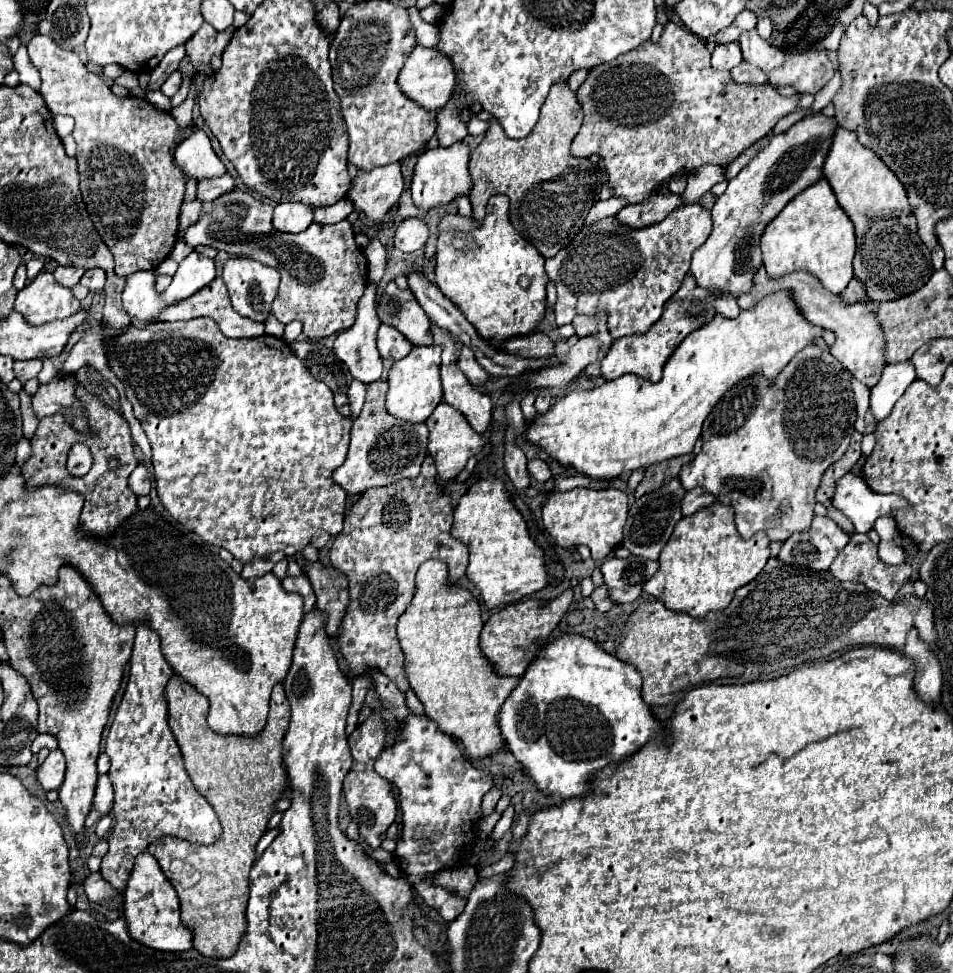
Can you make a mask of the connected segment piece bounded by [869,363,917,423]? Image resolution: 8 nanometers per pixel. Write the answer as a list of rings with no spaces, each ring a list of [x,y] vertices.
[[[899,363],[899,365],[891,365],[891,367],[883,369],[879,383],[875,387],[871,387],[869,411],[875,419],[875,423],[883,421],[891,413],[897,399],[905,393],[905,389],[915,379],[917,379],[917,375],[915,375],[915,369],[911,367],[911,363]]]

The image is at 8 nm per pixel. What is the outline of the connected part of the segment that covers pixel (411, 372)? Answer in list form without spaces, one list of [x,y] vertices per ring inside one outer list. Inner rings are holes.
[[[429,345],[429,347],[413,347],[413,351],[395,361],[389,371],[389,391],[387,391],[387,411],[397,417],[411,423],[423,423],[433,409],[441,403],[443,391],[441,391],[441,379],[439,379],[439,363],[441,363],[441,347]]]

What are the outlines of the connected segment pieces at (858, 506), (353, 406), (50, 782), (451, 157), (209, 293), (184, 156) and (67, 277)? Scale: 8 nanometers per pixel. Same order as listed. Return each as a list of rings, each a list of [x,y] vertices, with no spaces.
[[[847,473],[839,479],[837,491],[833,495],[833,507],[837,507],[843,515],[847,515],[857,533],[867,533],[873,523],[883,517],[895,517],[897,511],[905,511],[907,501],[897,495],[875,493],[861,477]]]
[[[353,379],[347,391],[349,405],[352,413],[350,417],[351,421],[354,421],[359,416],[365,403],[365,393],[366,386],[361,383],[361,381]]]
[[[53,749],[47,759],[37,767],[37,781],[45,791],[57,789],[65,775],[65,759],[59,749]]]
[[[455,143],[451,147],[437,147],[437,149],[425,149],[415,165],[415,173],[411,179],[411,195],[413,203],[417,207],[429,209],[443,203],[451,203],[457,195],[471,191],[471,177],[469,177],[469,147],[465,143]]]
[[[213,279],[199,295],[191,295],[183,303],[175,303],[175,307],[167,307],[163,315],[155,321],[189,321],[195,317],[211,317],[223,335],[227,337],[259,337],[265,333],[265,325],[251,321],[235,313],[231,301],[227,299],[227,287],[223,279]]]
[[[199,129],[195,135],[187,137],[175,149],[175,161],[185,175],[191,175],[195,181],[217,179],[227,173],[221,159],[215,155],[209,137]]]
[[[71,265],[66,266],[58,266],[55,269],[55,279],[61,283],[61,285],[65,285],[65,287],[71,287],[71,285],[75,285],[77,281],[79,281],[79,277],[83,275],[83,269],[79,269],[79,267],[73,267]]]

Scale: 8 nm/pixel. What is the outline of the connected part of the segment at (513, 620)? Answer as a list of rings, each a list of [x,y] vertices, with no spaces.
[[[567,589],[559,597],[549,601],[523,599],[493,613],[481,631],[481,649],[483,655],[493,663],[495,671],[499,675],[513,675],[513,677],[523,675],[529,663],[535,659],[543,641],[555,631],[555,627],[567,613],[571,601],[573,601],[573,591]]]

